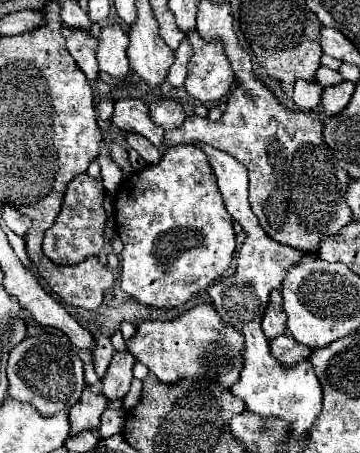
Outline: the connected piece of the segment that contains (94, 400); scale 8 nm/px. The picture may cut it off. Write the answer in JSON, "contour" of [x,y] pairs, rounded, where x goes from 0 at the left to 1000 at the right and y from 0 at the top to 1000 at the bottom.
{"contour":[[[233,863],[222,885],[189,907],[194,921],[194,965],[211,965],[228,951],[256,951],[278,943],[278,916],[300,898],[294,876]]]}

